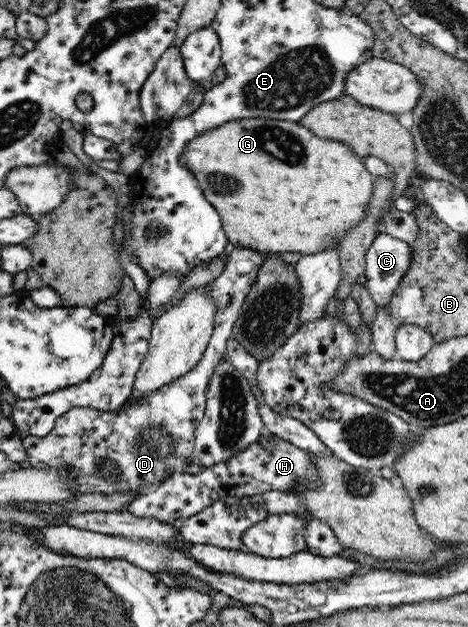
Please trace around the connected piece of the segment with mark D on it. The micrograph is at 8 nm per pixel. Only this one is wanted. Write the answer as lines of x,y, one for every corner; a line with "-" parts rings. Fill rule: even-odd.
237,246
228,257
225,270
205,286
215,299
217,314
214,318
214,331
201,360
181,378
160,389
142,396
137,402
118,410
97,411
91,408
76,407
57,418
49,434
38,437
22,436
27,464
34,468
61,468
70,466
66,482
72,494
119,494
119,492
147,492
165,482
183,464
194,460
194,430
206,412
207,386
221,358
225,357
227,340
232,338
232,328
239,318
240,307
252,289
259,268
271,255
253,248
-
98,459
113,459
121,474
115,482
110,482
105,474
100,474

